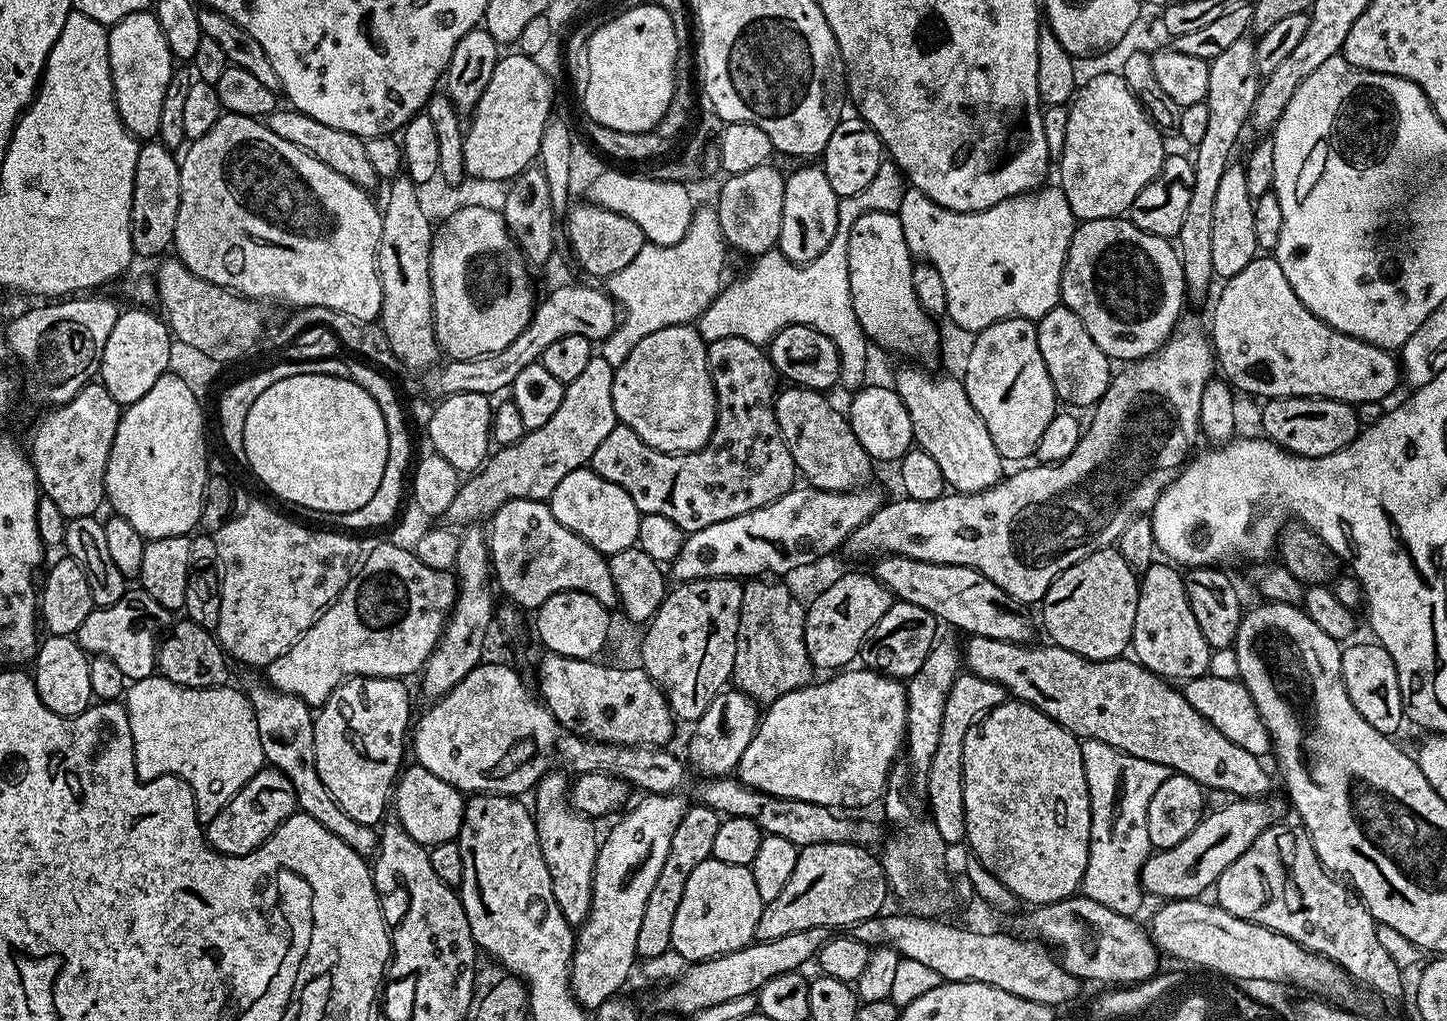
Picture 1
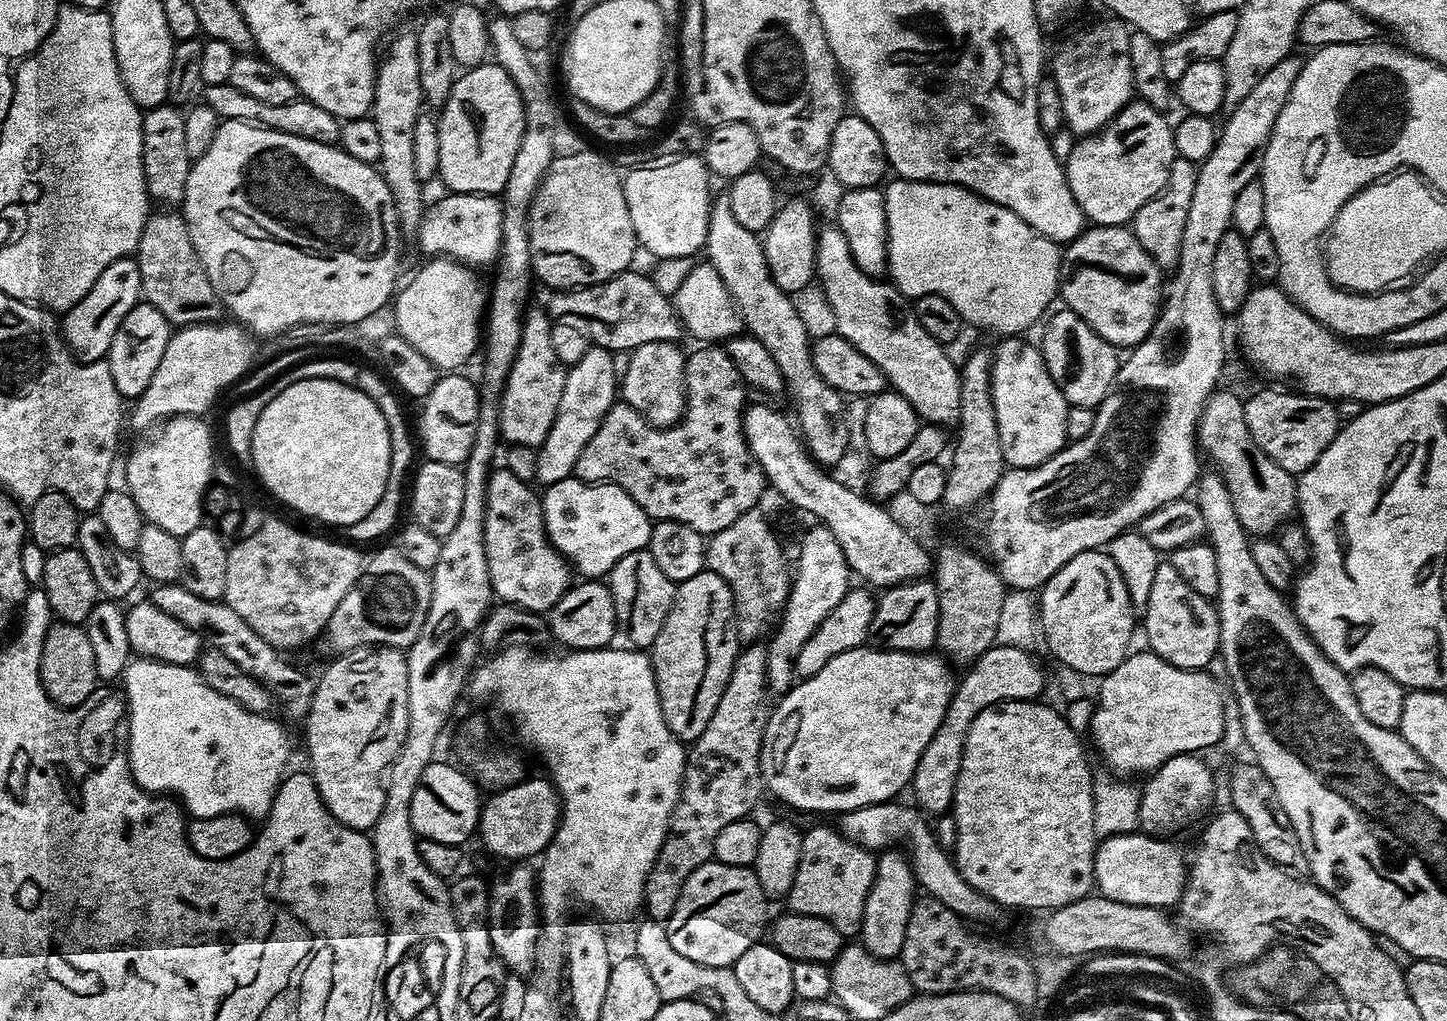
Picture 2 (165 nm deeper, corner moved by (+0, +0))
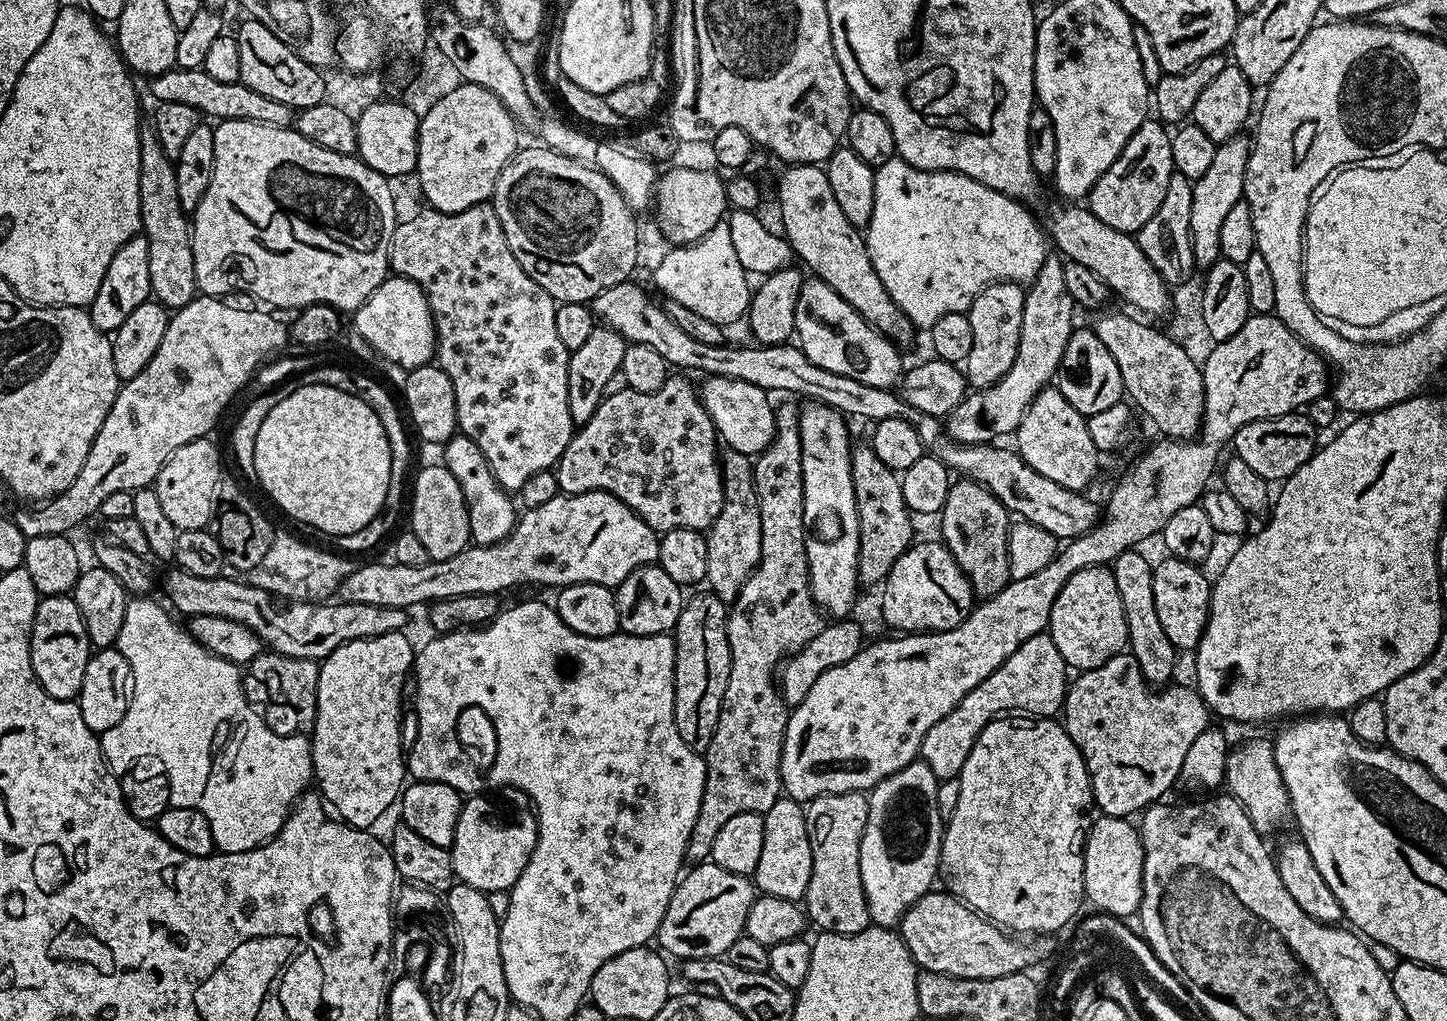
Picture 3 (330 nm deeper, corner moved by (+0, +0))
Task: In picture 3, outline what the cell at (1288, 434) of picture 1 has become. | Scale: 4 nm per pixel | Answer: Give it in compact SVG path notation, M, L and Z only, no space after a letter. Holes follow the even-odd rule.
M1289 414L1278 418L1266 418L1250 422L1238 430L1234 441L1234 452L1252 467L1257 474L1269 482L1283 482L1293 476L1311 458L1318 447L1318 430L1304 414Z

